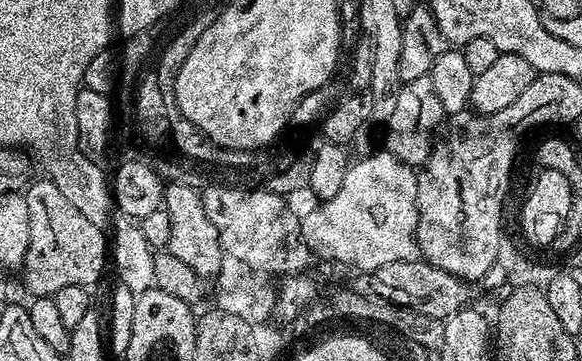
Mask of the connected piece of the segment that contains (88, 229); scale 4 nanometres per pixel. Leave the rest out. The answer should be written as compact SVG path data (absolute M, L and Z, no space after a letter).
M37 177L28 184L24 192L27 201L27 213L31 213L31 245L27 245L27 257L25 265L20 272L19 278L25 282L25 287L30 292L30 296L38 295L53 296L59 293L59 289L64 289L67 285L79 285L80 287L92 288L101 274L107 271L107 236L104 231L100 231L91 221L87 219L75 207L63 193L53 184L53 180L48 177Z

